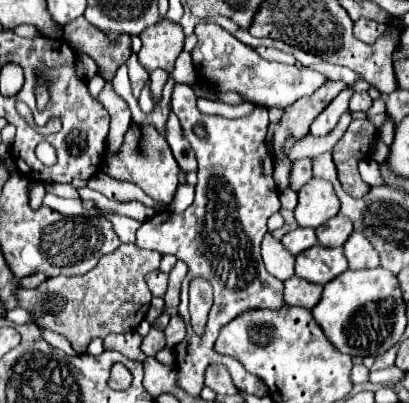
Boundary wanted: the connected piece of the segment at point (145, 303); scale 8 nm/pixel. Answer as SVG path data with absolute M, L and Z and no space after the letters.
M121 244L87 274L47 278L35 290L21 288L17 298L21 298L21 308L29 310L41 322L41 328L63 334L77 352L85 352L91 338L105 338L113 332L127 334L139 326L151 304L145 274L157 270L159 260L159 252L141 250L135 244Z

